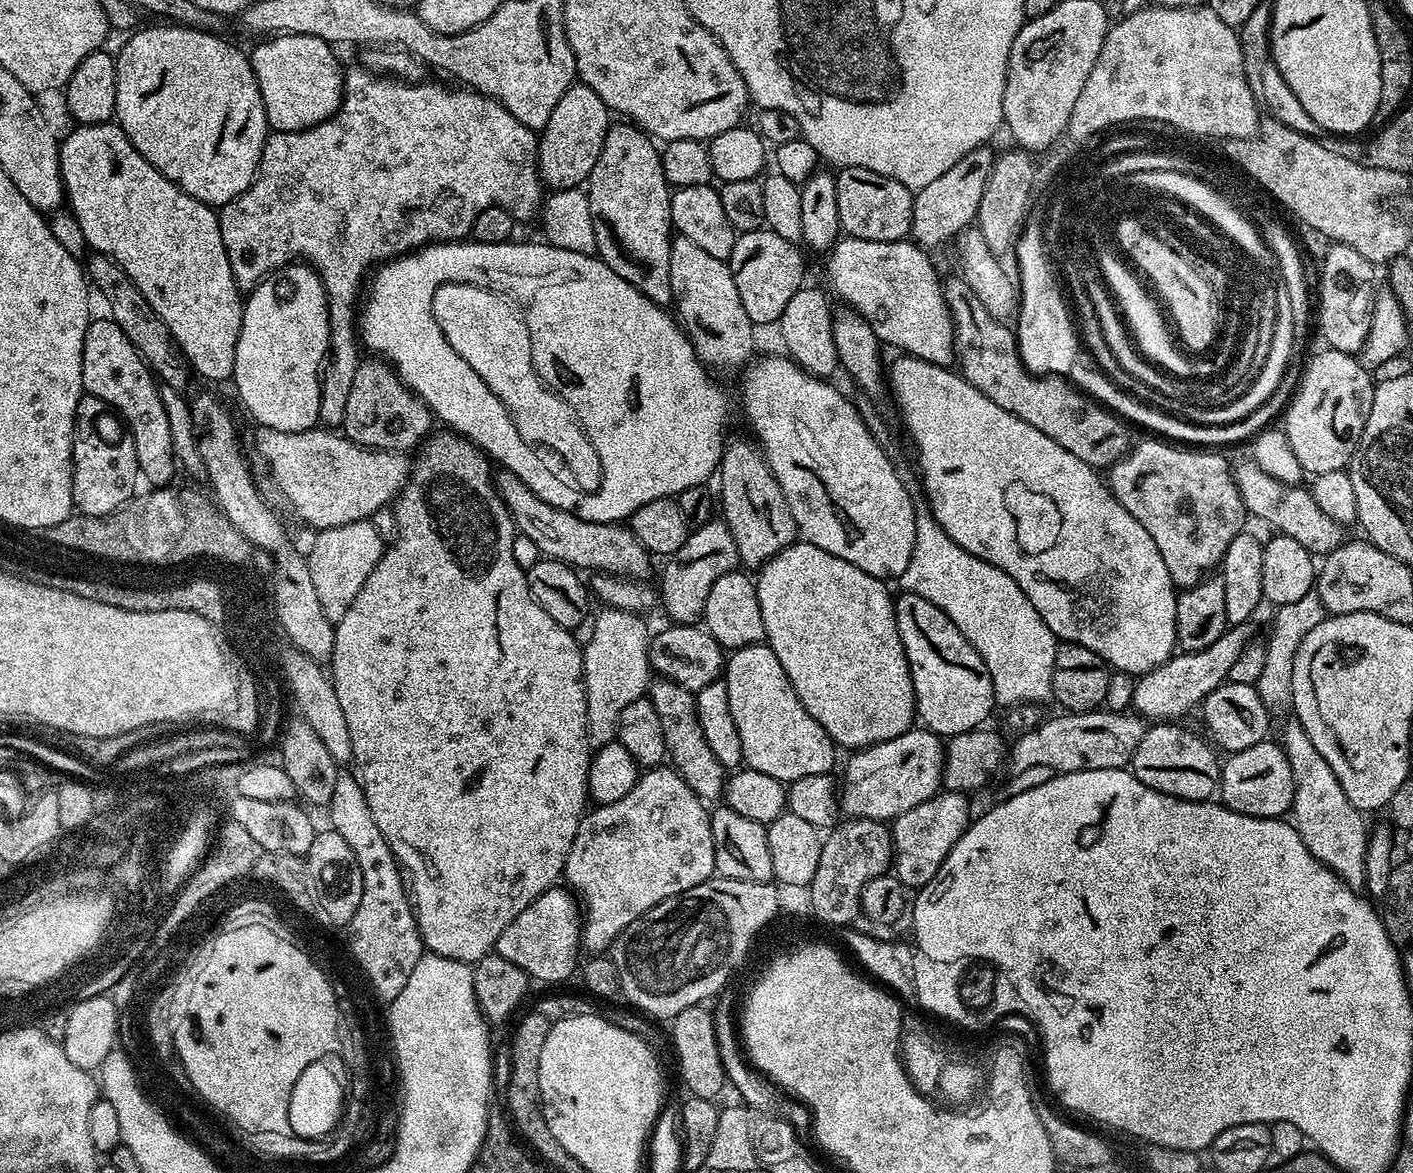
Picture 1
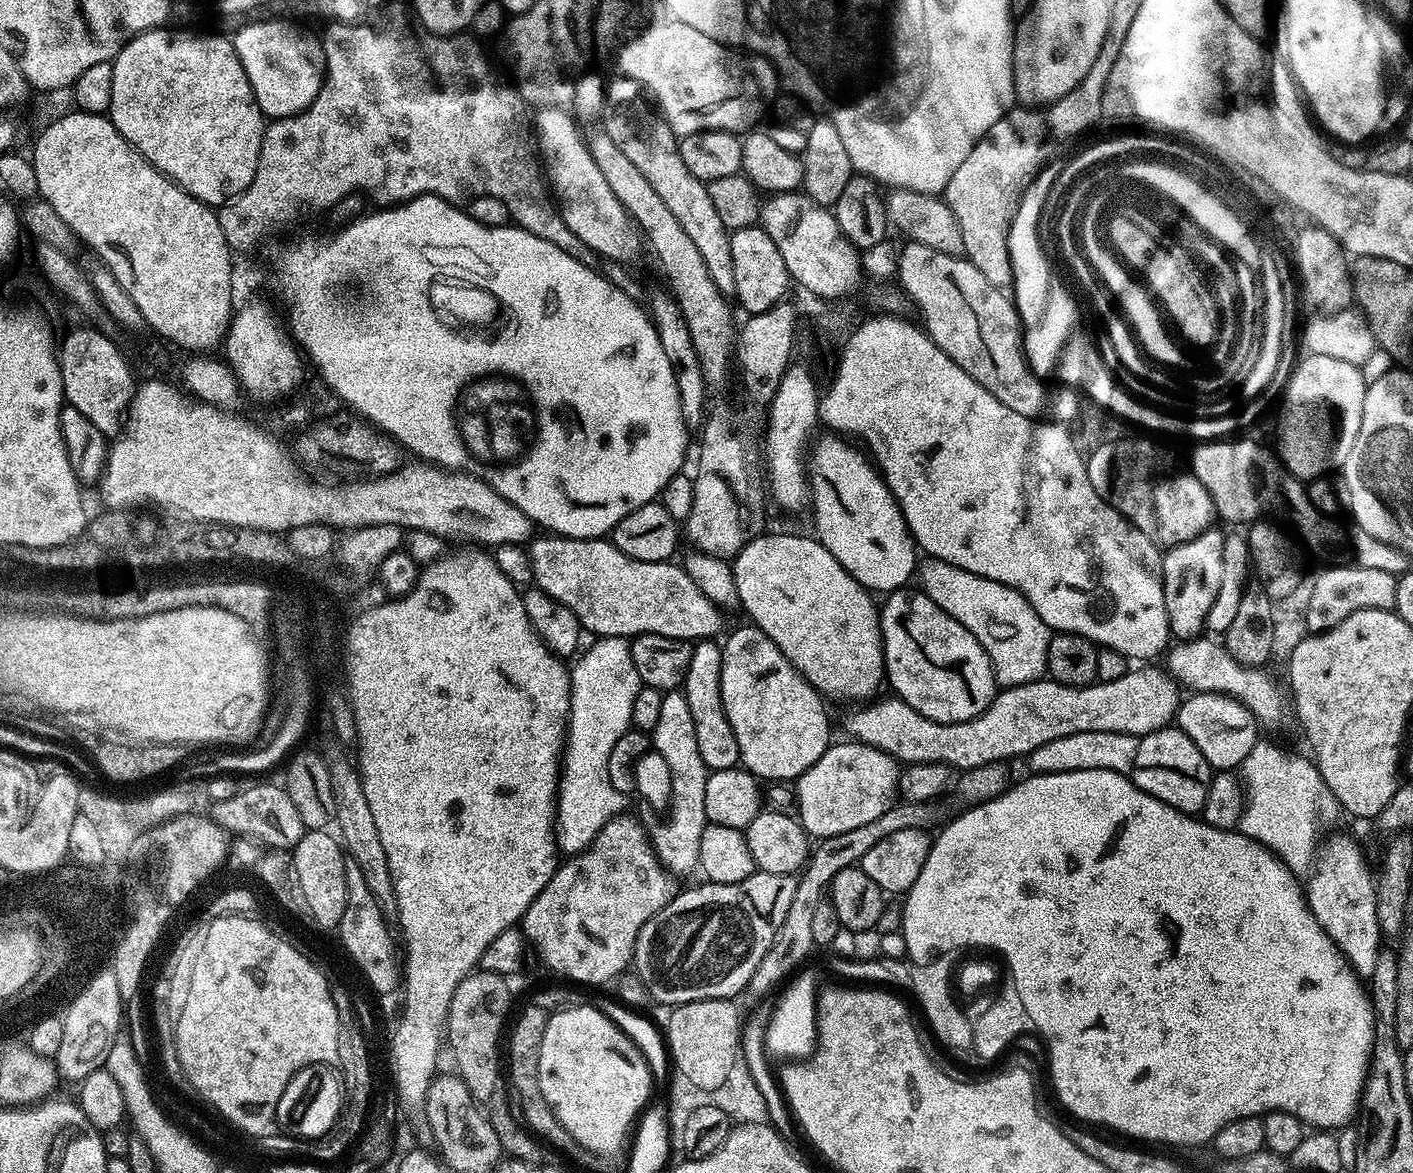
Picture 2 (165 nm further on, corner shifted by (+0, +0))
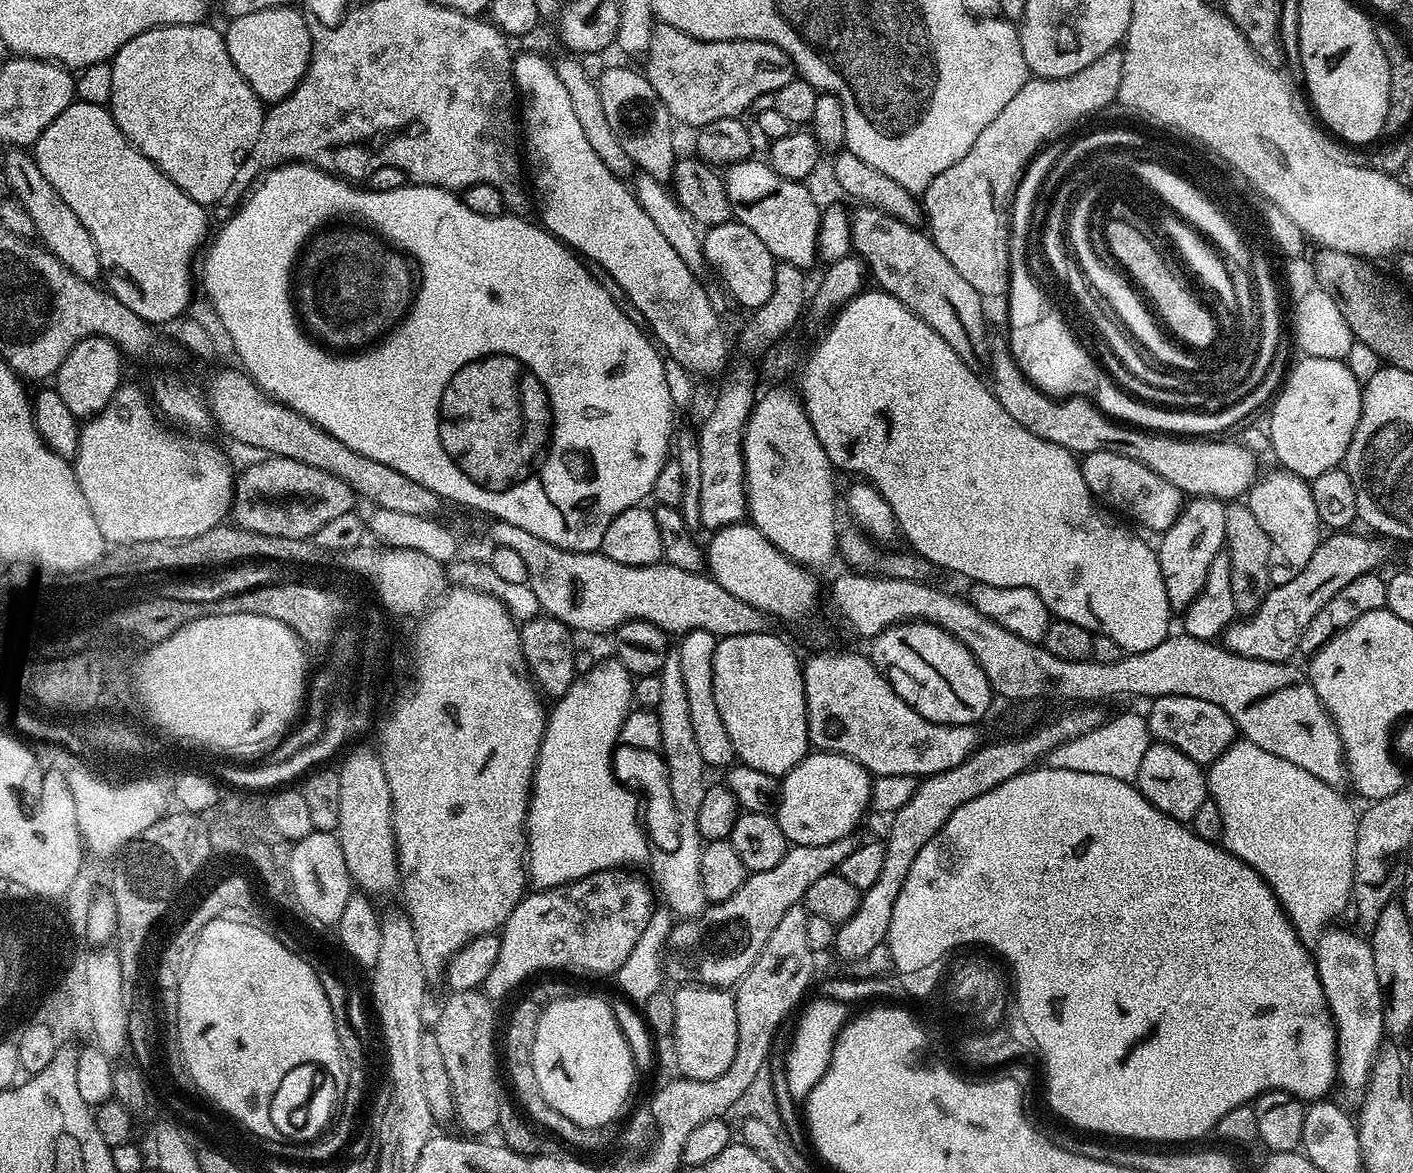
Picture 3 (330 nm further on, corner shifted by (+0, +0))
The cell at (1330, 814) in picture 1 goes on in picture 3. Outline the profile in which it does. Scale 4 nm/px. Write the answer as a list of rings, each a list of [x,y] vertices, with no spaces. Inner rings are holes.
[[[1329,927],[1321,932],[1314,946],[1316,973],[1336,1022],[1336,1074],[1339,1083],[1364,1086],[1386,1040],[1384,1030],[1384,995],[1374,971],[1372,945],[1356,932]]]

